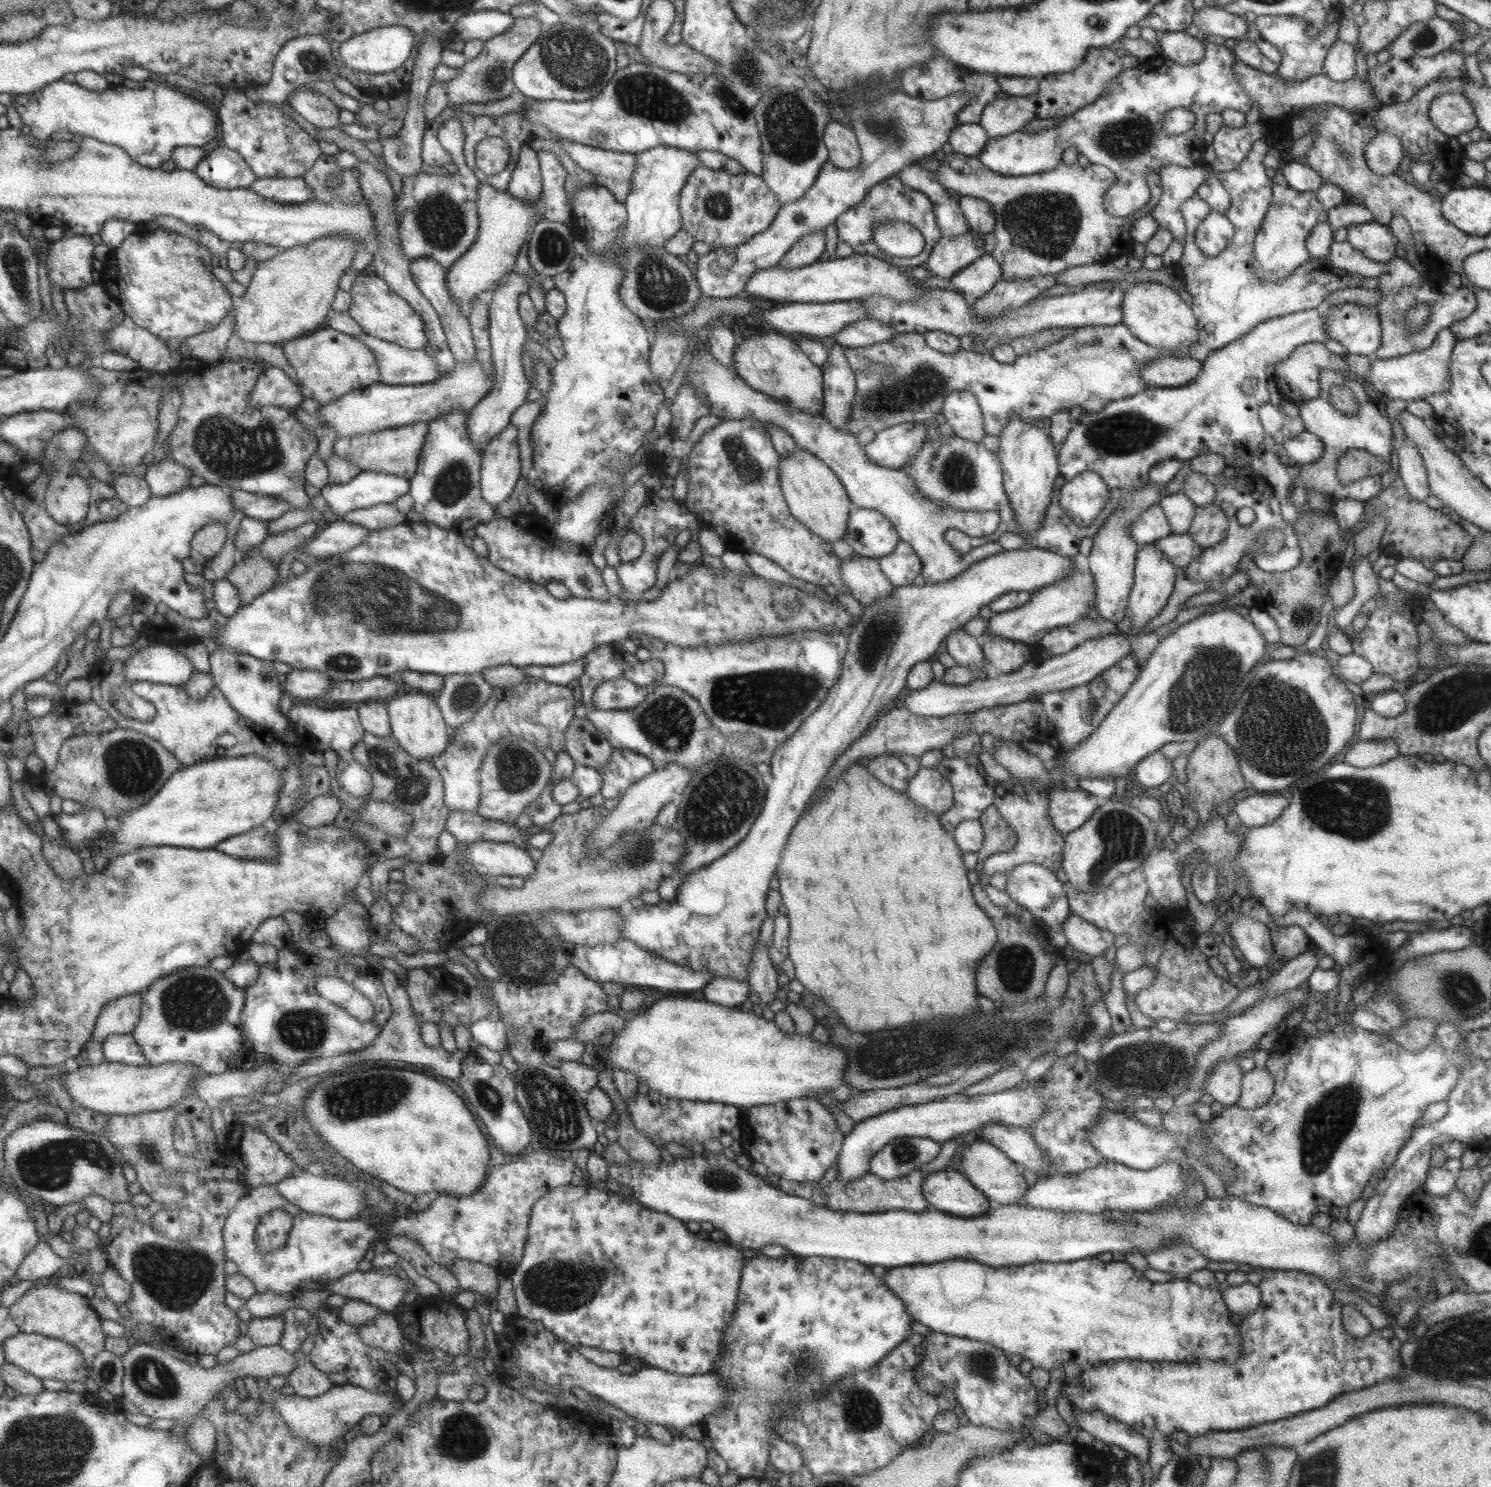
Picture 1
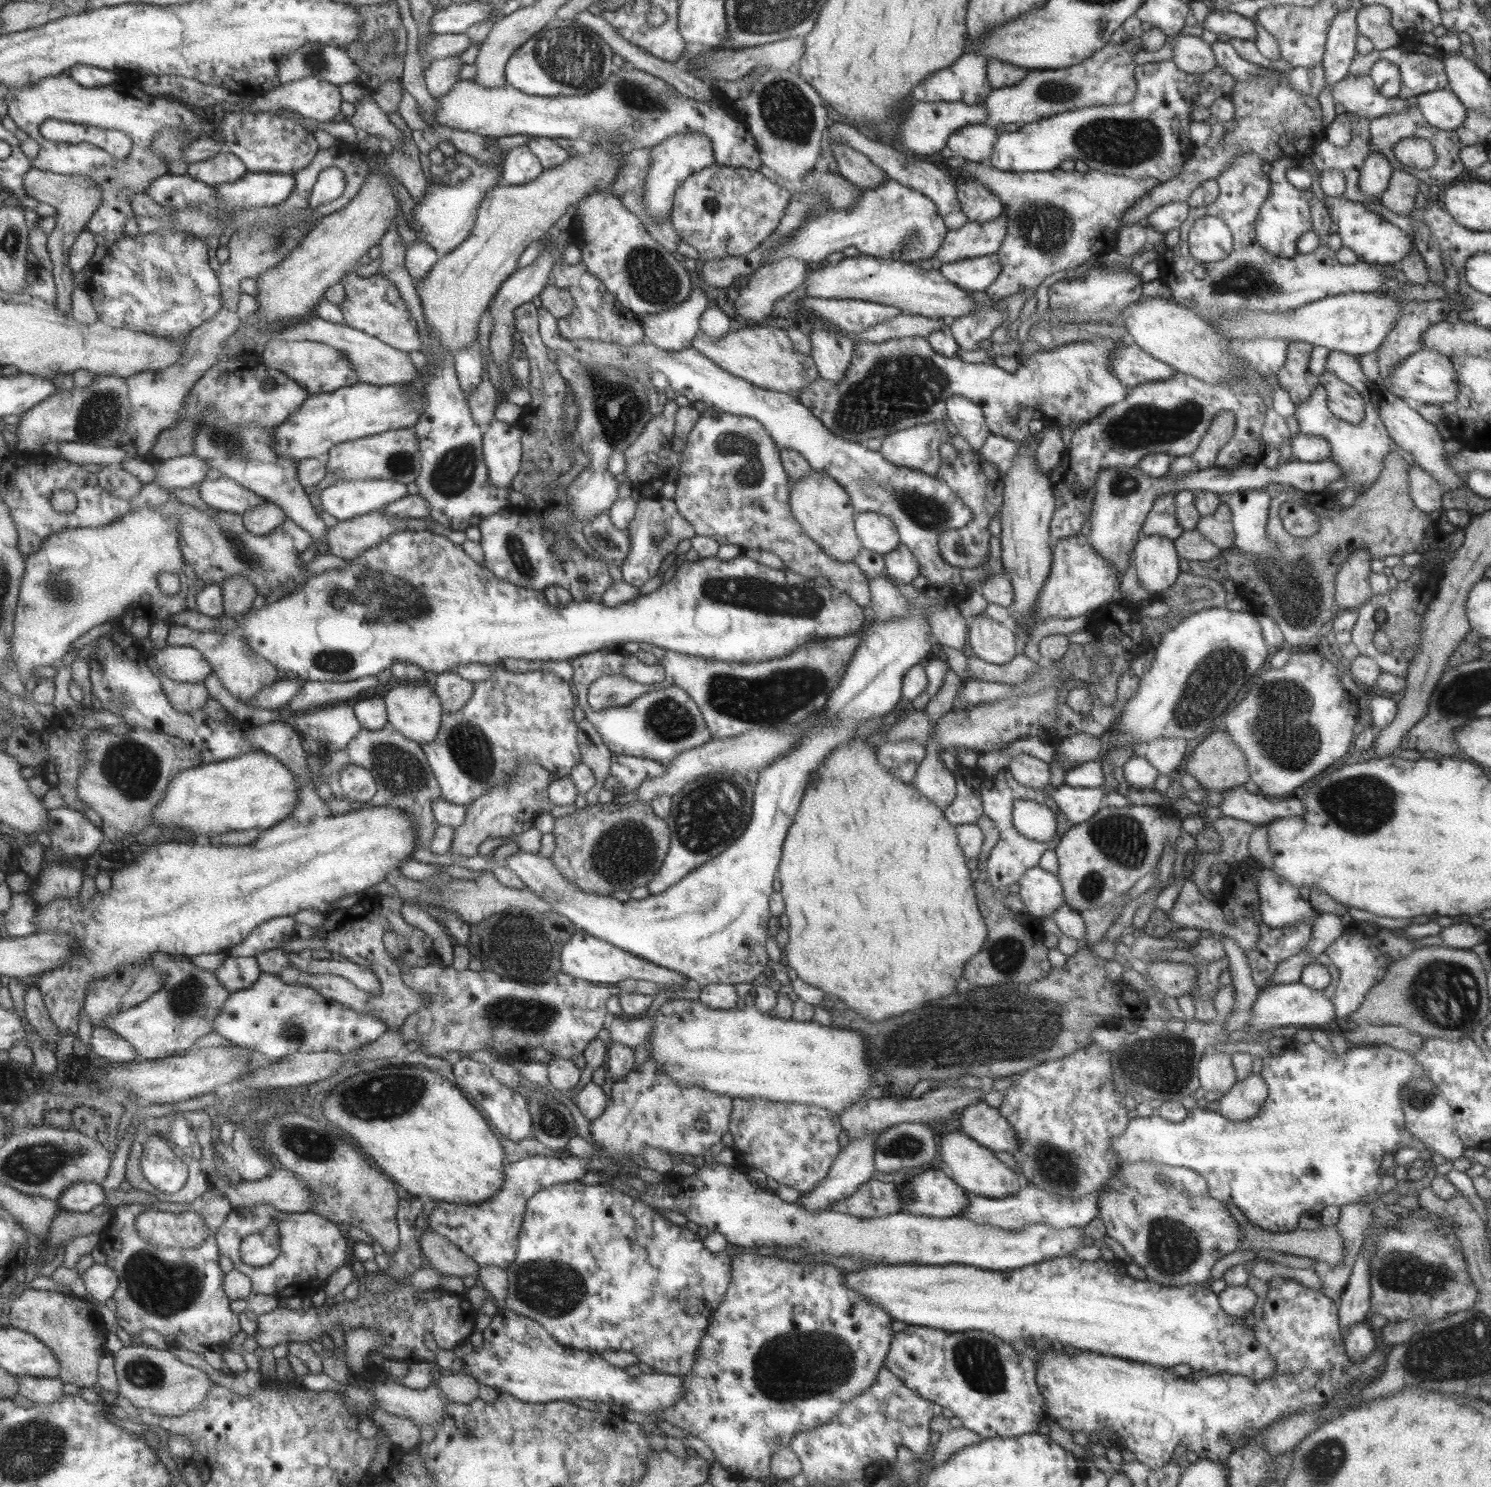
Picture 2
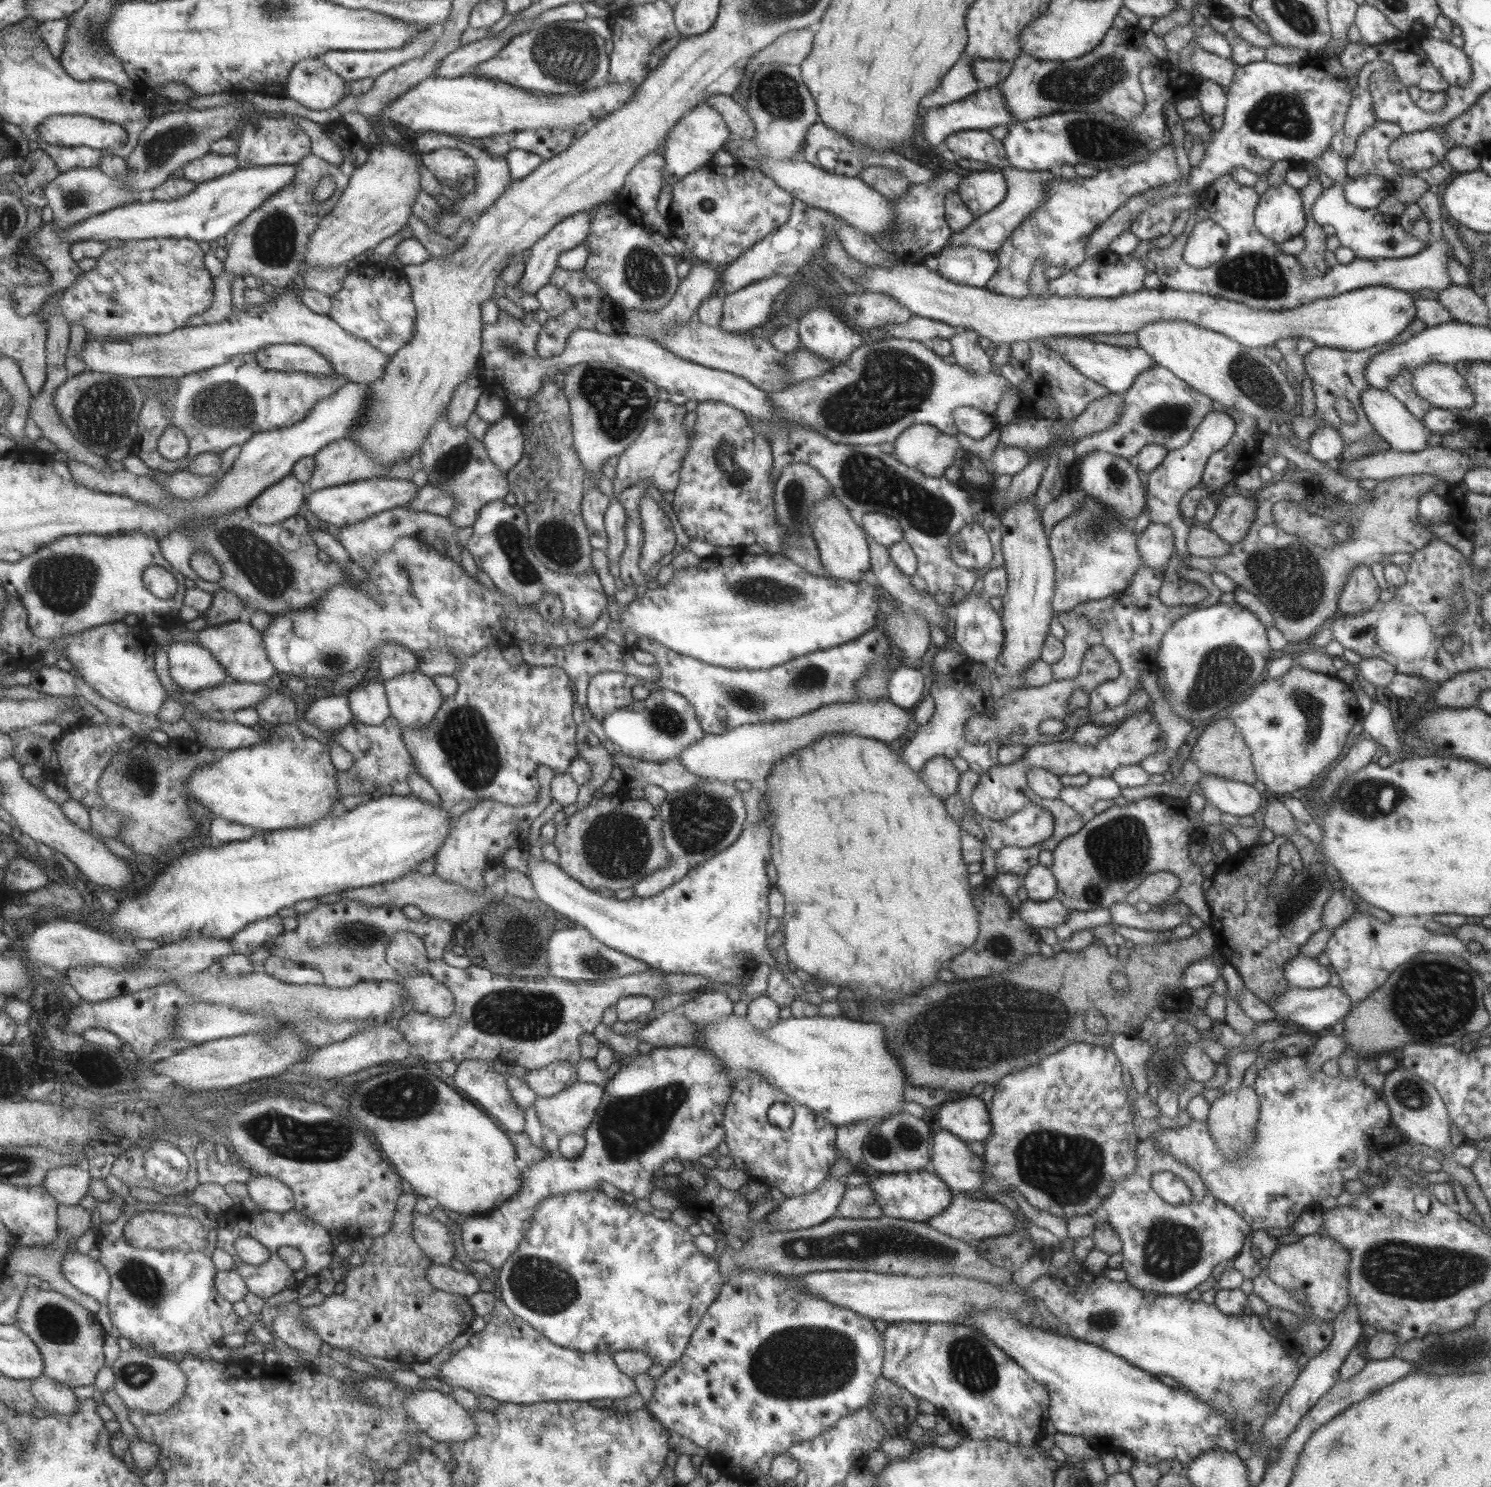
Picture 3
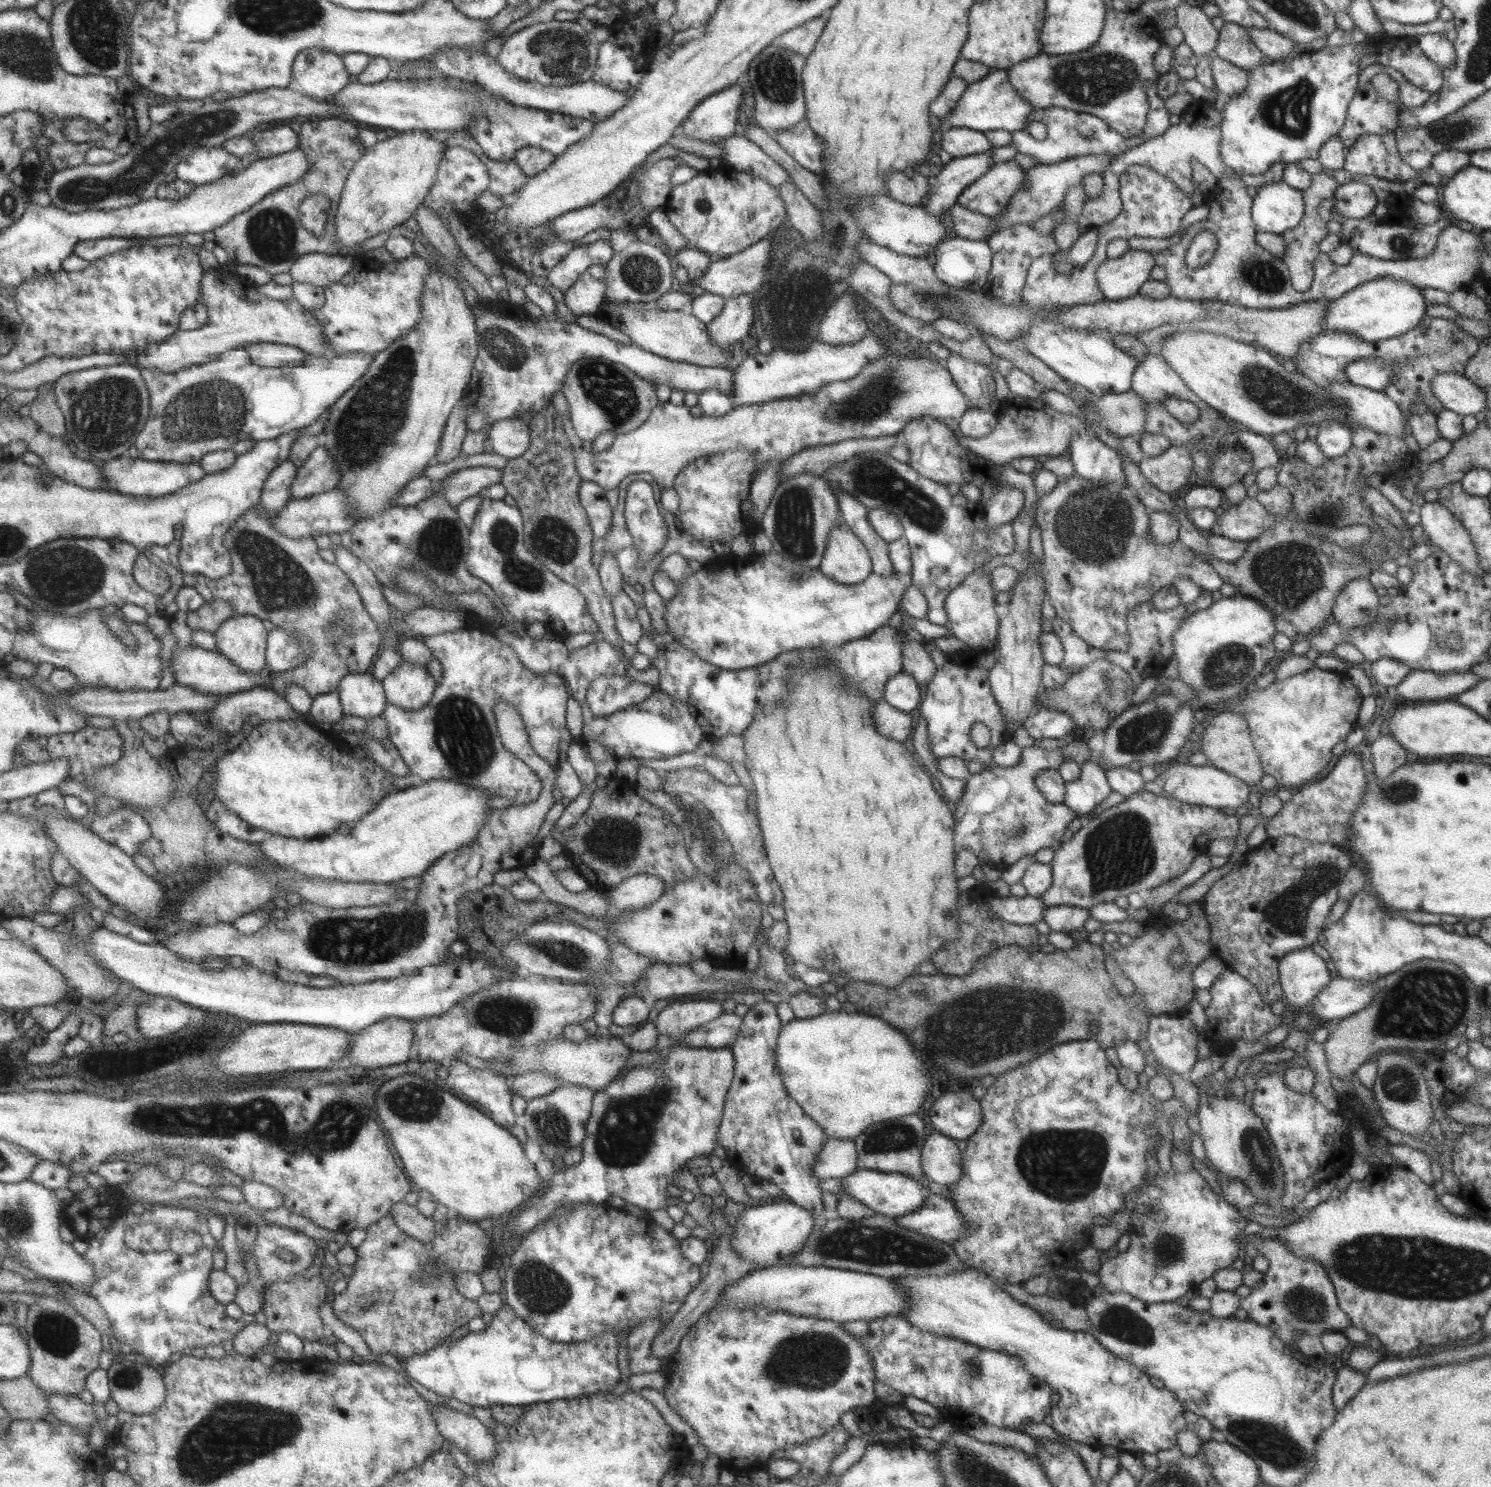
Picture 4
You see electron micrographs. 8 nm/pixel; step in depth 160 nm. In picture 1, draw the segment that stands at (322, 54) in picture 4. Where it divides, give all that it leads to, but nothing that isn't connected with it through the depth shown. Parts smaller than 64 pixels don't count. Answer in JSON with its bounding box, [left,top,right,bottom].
[288,89,340,128]

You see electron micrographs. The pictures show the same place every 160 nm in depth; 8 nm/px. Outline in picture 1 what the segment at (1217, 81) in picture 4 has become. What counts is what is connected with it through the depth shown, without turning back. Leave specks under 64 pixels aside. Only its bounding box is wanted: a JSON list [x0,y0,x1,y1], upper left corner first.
[1158,31,1203,66]

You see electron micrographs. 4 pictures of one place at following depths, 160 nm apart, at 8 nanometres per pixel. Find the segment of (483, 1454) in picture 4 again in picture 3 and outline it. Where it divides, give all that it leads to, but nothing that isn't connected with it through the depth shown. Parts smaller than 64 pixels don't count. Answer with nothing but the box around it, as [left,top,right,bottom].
[406,1390,475,1442]

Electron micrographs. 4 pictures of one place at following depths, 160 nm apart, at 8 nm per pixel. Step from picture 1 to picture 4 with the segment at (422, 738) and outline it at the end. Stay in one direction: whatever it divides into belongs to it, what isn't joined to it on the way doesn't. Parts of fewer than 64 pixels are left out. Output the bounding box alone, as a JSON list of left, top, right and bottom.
[382,661,437,711]

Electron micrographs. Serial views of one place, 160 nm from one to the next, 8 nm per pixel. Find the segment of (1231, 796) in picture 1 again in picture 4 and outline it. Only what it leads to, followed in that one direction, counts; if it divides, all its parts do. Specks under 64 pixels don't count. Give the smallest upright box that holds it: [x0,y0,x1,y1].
[1199,712,1264,789]

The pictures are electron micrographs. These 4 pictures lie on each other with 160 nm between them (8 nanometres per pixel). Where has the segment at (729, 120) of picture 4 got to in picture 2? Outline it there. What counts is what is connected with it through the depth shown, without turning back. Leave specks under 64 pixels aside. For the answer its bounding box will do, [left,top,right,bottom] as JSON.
[643,133,715,221]

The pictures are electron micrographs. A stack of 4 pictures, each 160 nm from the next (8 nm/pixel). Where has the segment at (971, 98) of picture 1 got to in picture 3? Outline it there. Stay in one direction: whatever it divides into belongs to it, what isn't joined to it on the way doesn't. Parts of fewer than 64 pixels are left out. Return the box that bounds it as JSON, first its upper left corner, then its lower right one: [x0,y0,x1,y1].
[921,56,981,109]

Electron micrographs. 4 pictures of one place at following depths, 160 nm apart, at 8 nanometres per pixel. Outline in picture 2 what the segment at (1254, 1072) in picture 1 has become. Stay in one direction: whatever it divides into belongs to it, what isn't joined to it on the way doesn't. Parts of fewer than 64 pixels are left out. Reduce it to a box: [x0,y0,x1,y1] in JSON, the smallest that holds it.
[1217,1073,1266,1122]

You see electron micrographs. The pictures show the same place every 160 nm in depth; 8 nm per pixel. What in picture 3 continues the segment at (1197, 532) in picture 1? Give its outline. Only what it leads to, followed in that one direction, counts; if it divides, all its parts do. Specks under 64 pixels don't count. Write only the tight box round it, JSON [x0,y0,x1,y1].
[1205,492,1256,545]

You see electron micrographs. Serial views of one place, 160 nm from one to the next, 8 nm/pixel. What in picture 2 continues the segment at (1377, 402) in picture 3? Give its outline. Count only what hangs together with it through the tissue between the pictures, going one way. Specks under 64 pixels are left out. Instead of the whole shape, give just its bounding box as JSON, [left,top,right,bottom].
[1377,392,1465,492]

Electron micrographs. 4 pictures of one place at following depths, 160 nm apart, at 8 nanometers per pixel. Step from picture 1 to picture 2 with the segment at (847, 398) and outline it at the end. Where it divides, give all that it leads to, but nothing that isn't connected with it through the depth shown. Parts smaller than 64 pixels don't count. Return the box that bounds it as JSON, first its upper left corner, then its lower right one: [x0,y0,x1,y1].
[809,323,853,382]

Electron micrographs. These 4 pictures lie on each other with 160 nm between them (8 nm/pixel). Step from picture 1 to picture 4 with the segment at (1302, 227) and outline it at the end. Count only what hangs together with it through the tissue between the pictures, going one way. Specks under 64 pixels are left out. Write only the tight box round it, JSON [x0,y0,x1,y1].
[1251,180,1304,235]

